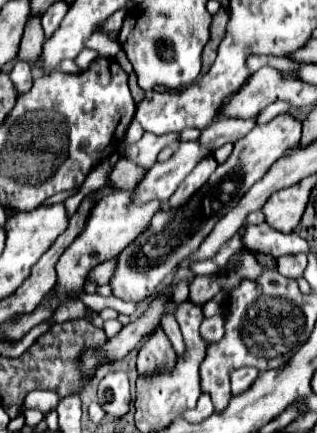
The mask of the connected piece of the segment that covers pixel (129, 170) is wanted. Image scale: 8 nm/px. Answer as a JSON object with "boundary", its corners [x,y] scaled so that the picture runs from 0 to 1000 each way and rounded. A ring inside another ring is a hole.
{"boundary":[[[379,365],[353,397],[341,402],[341,416],[334,416],[334,434],[353,434],[353,439],[410,439],[423,434],[423,425],[442,416],[448,397],[461,397],[454,388],[435,388],[429,379],[410,379],[404,370]]]}

